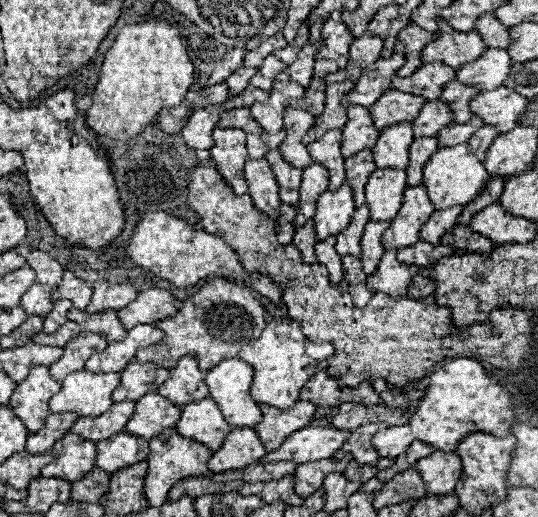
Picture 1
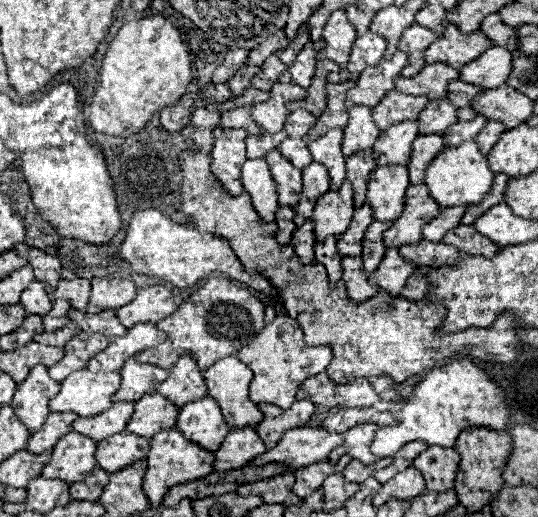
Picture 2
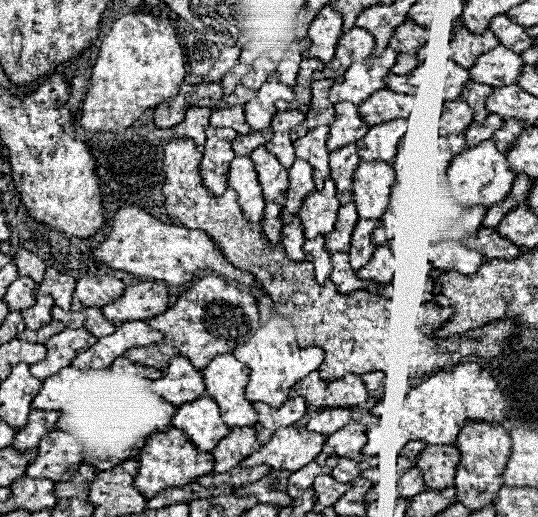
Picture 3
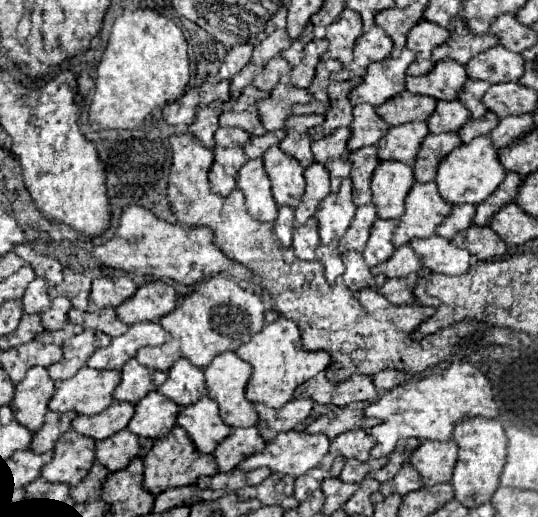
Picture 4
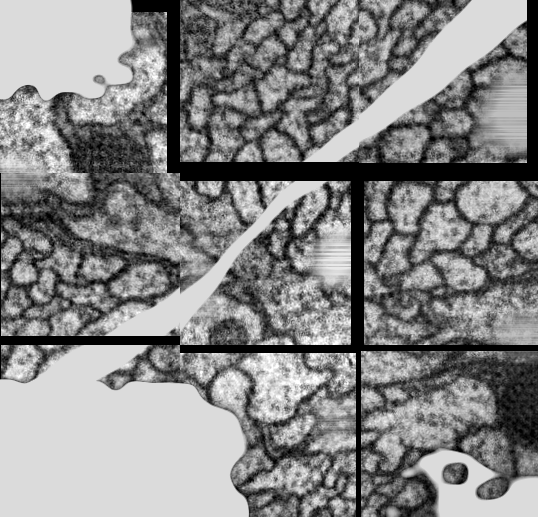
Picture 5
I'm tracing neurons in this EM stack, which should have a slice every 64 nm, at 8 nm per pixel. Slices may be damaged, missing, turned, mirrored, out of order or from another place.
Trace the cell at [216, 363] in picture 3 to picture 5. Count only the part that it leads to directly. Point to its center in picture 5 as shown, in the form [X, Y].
[230, 393]

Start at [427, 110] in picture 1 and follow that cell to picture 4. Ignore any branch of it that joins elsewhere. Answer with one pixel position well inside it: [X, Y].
[450, 117]

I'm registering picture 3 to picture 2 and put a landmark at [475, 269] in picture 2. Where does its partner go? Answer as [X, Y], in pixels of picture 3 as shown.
[490, 271]

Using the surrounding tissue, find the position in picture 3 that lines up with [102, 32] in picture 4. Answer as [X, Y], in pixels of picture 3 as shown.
[96, 31]

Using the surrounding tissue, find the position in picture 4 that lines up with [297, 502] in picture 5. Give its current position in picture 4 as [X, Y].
[292, 483]

